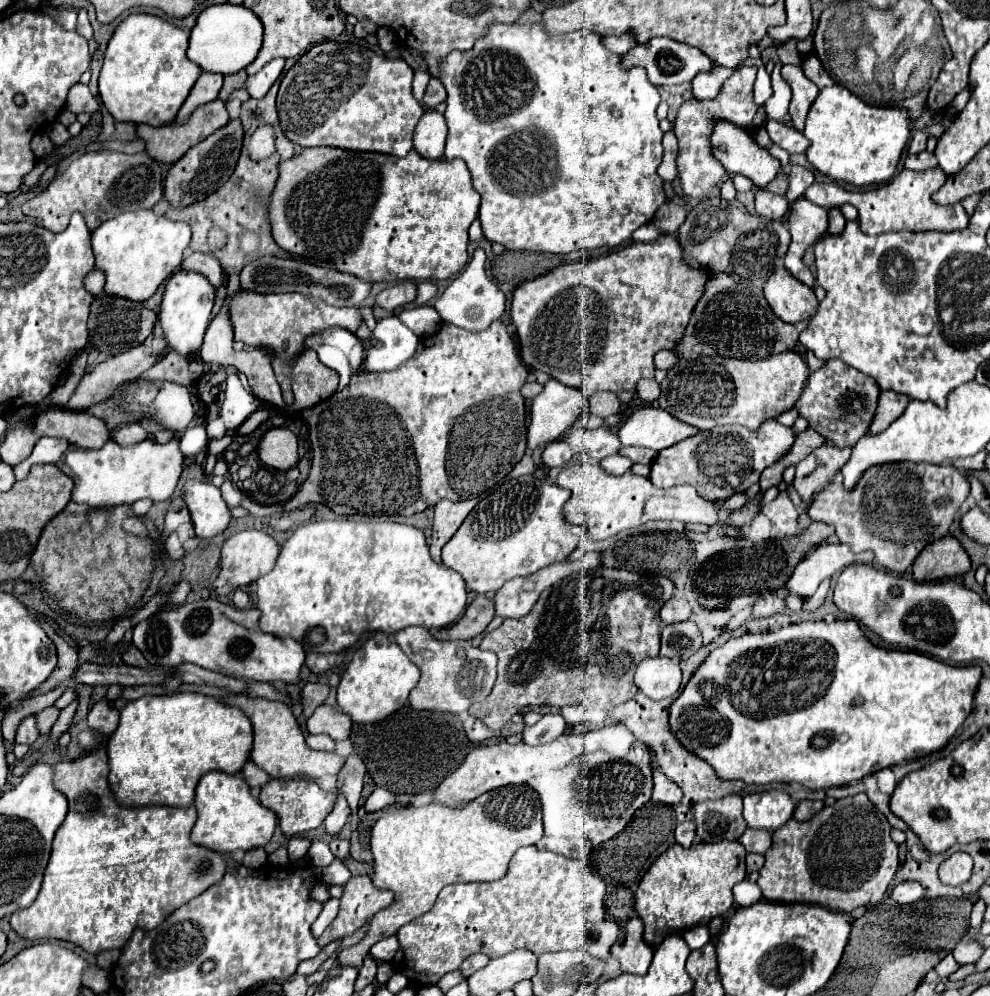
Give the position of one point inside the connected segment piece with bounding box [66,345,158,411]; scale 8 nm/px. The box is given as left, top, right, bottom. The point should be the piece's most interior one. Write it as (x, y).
(106, 377)

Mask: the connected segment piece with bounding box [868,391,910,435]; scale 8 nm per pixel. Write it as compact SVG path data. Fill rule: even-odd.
M882 391L878 397L878 407L874 413L874 419L868 427L868 435L878 435L894 419L898 419L904 413L904 407L910 403L910 399L904 399L904 395L896 395L894 391Z

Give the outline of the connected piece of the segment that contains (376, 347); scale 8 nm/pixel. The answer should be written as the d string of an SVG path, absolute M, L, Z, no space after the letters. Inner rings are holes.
M398 315L380 319L372 333L372 345L366 351L366 371L390 371L406 363L418 347L418 337L398 319Z

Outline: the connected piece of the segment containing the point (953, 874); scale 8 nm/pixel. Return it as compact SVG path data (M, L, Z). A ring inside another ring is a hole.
M954 853L938 869L940 881L944 885L964 885L972 875L972 857L968 853Z

